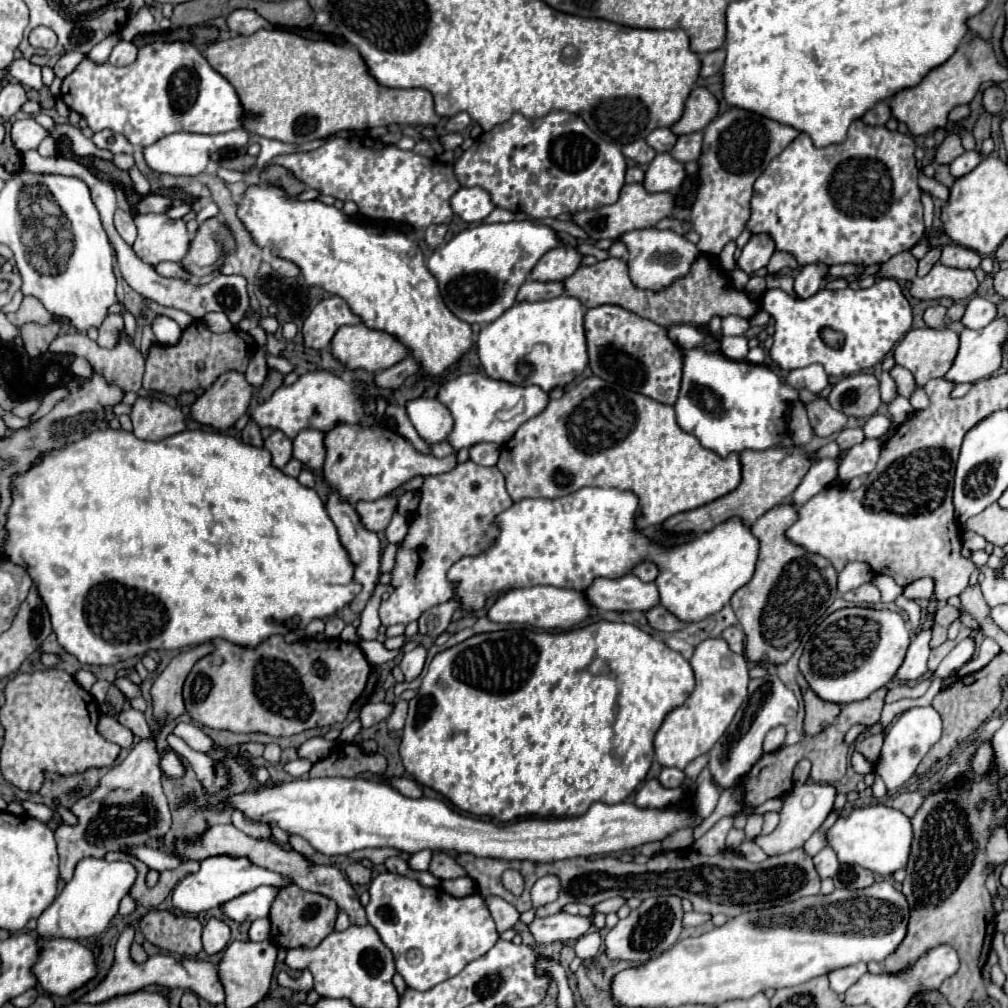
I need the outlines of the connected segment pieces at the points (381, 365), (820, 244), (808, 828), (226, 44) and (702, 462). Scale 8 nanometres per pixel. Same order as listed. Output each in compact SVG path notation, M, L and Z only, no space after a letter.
M363 323L341 327L331 339L331 353L347 369L381 371L393 367L407 355L407 349L389 333L367 329Z
M853 121L849 127L849 135L843 143L835 143L835 145L827 145L827 147L813 147L811 137L807 133L799 133L797 139L793 143L789 143L785 147L785 151L781 155L777 155L767 169L759 175L759 179L753 185L753 195L751 195L751 217L747 221L747 231L751 235L759 235L765 233L775 241L775 251L785 251L789 255L793 255L799 265L809 265L809 263L825 263L825 265L843 265L843 263L851 263L851 265L881 265L887 263L893 255L901 253L901 251L909 251L913 249L921 237L925 235L925 225L923 225L923 205L921 205L921 189L917 185L917 165L915 165L915 143L909 135L901 135L899 131L889 131L887 127L871 127L865 125L863 121Z
M805 783L801 787L795 787L789 797L783 801L783 809L781 809L781 821L775 827L773 833L765 835L765 837L757 837L754 842L758 844L769 857L775 855L783 855L789 853L793 849L803 847L803 843L823 825L823 821L827 819L827 815L831 813L833 805L835 805L835 797L837 797L837 789L829 783Z
M259 29L257 33L243 37L231 37L227 41L215 41L203 51L209 65L221 73L237 91L245 111L241 127L249 133L277 139L283 143L309 143L329 137L345 129L369 129L391 123L399 125L437 125L439 115L433 109L433 97L425 89L389 89L379 85L367 71L357 49L343 49L331 41L311 41L287 31Z
M601 377L583 379L561 399L551 399L541 415L523 423L513 439L501 447L497 467L505 475L507 491L513 501L521 501L523 497L559 499L579 491L581 487L631 491L639 499L639 511L635 513L637 529L659 525L671 515L711 503L733 491L741 481L737 453L731 453L725 459L717 457L717 453L703 449L693 435L681 431L671 405L661 405L641 393L611 385Z

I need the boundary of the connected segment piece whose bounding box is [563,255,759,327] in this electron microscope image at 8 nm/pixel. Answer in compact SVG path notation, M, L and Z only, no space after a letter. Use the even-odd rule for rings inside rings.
M699 255L691 273L681 281L675 281L663 293L635 289L627 273L627 263L621 259L605 259L595 265L583 265L571 277L567 277L563 285L565 285L565 293L571 297L577 297L587 309L599 307L599 305L619 305L627 311L633 311L639 317L655 321L661 327L671 327L671 325L703 327L711 321L713 315L725 317L731 313L749 319L759 309L759 303L753 303L745 293L731 289L729 279L721 269L713 267L709 255Z

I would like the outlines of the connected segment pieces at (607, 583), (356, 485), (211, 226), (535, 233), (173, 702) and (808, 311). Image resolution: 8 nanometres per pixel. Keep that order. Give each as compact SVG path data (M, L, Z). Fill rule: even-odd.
M635 575L623 577L597 577L583 591L587 603L599 611L645 611L659 603L655 583L643 583Z
M379 399L373 425L365 427L361 423L339 423L325 433L323 443L327 449L327 457L323 463L323 479L329 489L339 493L339 497L351 505L355 505L357 501L377 501L415 475L437 475L445 473L445 469L453 469L455 465L455 455L443 459L421 455L395 429L383 429L381 421L385 415L385 407L385 401Z
M217 217L203 221L199 225L195 237L189 243L187 255L179 261L179 265L185 269L185 273L203 277L211 269L215 269L223 255L223 239L227 235L229 235L227 229L221 225L221 221Z
M531 221L481 223L455 235L447 245L439 247L427 261L429 271L439 283L445 305L465 323L491 323L503 315L513 303L517 289L531 273L539 257L557 247L555 231Z
M203 643L203 645L197 645L193 649L187 649L179 655L175 655L171 659L167 669L155 679L155 683L151 687L153 707L155 707L157 717L173 719L185 711L183 695L181 695L183 683L185 683L189 671L193 669L193 665L213 651L215 651L213 643Z
M879 279L869 289L821 289L805 301L795 299L781 289L767 289L761 307L775 319L769 355L785 371L819 363L831 377L857 373L883 361L889 349L893 349L893 345L911 329L911 305L895 279ZM827 327L843 333L845 341L839 349L831 349L821 339L821 329Z

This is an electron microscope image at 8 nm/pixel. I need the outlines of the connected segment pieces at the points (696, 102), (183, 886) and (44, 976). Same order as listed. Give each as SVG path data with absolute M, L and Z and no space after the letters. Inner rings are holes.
M695 87L685 101L685 111L681 119L671 125L669 129L675 135L689 135L695 131L703 131L709 121L713 121L717 115L717 99L705 89L705 87Z
M215 855L215 857L203 859L197 873L191 873L177 883L177 887L173 889L173 907L181 909L183 913L201 913L201 911L219 907L225 901L231 901L243 893L249 893L249 891L257 889L259 885L281 887L281 885L289 885L289 883L291 881L287 877L281 877L279 873L259 867L253 861L249 861L247 857Z
M53 939L53 941L45 941L45 943L39 941L39 949L41 949L41 959L33 967L33 973L37 975L37 981L41 983L41 987L51 995L65 997L65 995L73 993L75 989L83 987L85 983L93 981L99 973L93 951L85 945L81 945L79 941L73 941L73 939Z

